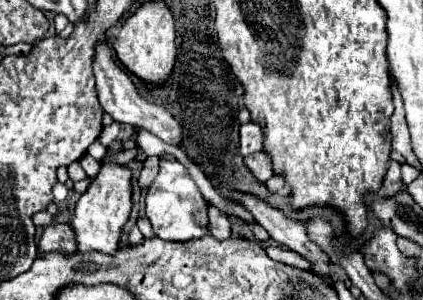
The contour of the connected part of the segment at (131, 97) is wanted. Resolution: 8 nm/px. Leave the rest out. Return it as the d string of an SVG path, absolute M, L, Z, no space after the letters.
M105 42L97 44L97 54L95 54L95 60L93 60L93 74L95 74L95 78L97 78L97 96L99 96L101 108L103 108L103 112L107 112L115 122L131 124L131 126L135 126L135 128L149 130L151 134L159 136L163 142L179 144L179 136L183 136L183 132L181 132L181 128L179 128L179 122L177 122L163 106L157 106L157 104L149 102L145 96L141 96L141 94L137 92L135 84L129 80L129 76L125 74L125 70L113 62L111 52L109 52L109 46L107 46Z

